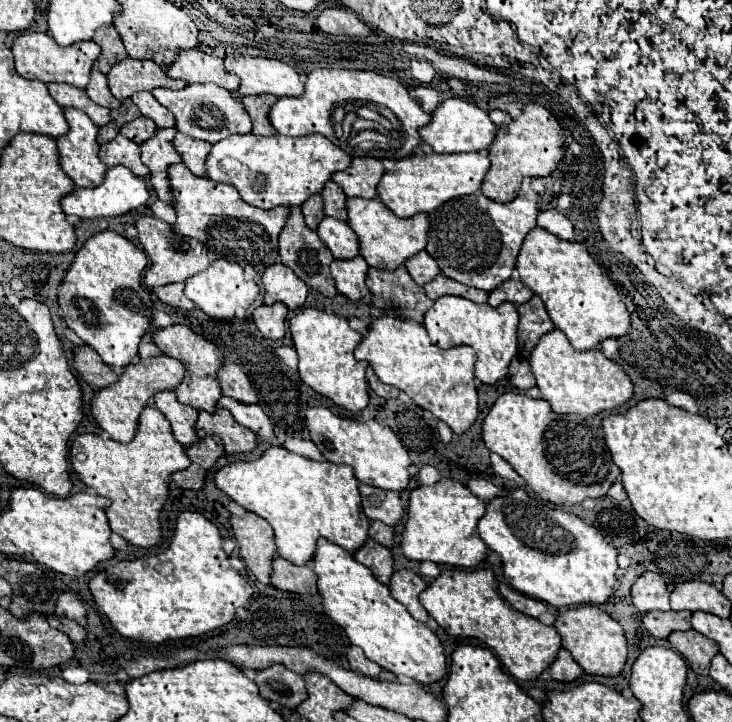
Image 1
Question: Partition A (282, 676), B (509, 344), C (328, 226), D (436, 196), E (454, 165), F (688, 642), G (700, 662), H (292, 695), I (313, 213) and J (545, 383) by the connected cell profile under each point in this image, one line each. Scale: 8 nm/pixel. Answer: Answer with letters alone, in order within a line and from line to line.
A H
B
C
D E
F G
I
J

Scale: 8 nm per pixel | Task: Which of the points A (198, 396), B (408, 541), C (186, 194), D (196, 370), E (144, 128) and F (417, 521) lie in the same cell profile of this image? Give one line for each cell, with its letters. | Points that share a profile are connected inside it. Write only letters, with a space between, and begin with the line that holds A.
A D
B F
C
E

